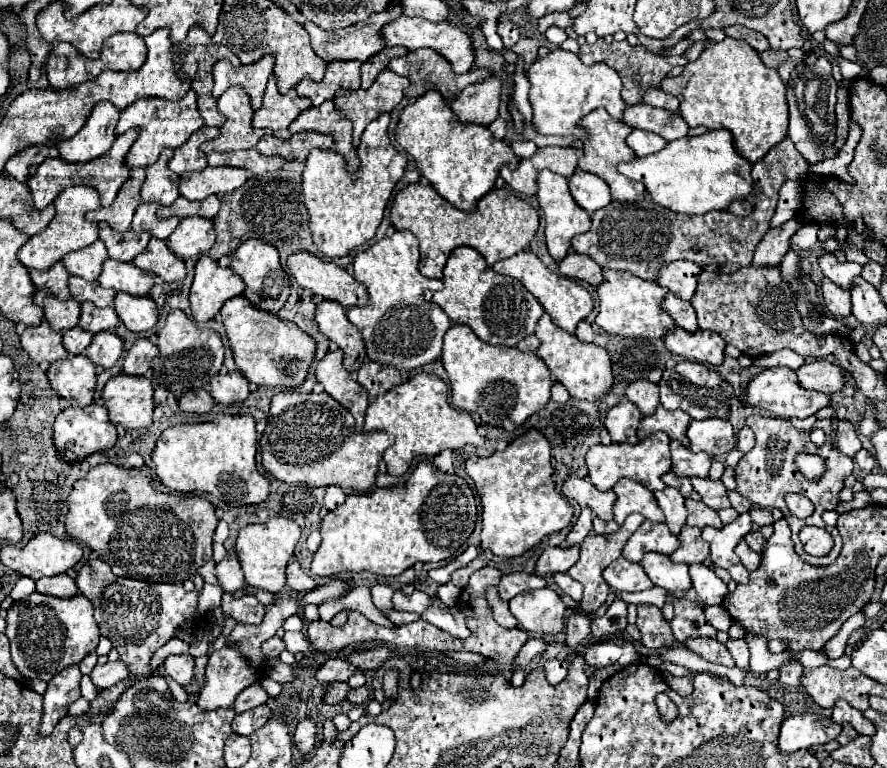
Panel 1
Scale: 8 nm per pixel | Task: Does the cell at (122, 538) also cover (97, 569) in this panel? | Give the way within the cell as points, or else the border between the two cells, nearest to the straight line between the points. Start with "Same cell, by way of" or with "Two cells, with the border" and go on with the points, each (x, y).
Two cells, with the border (100, 557), (111, 566), (112, 572), (116, 576), (146, 582), (182, 585)

